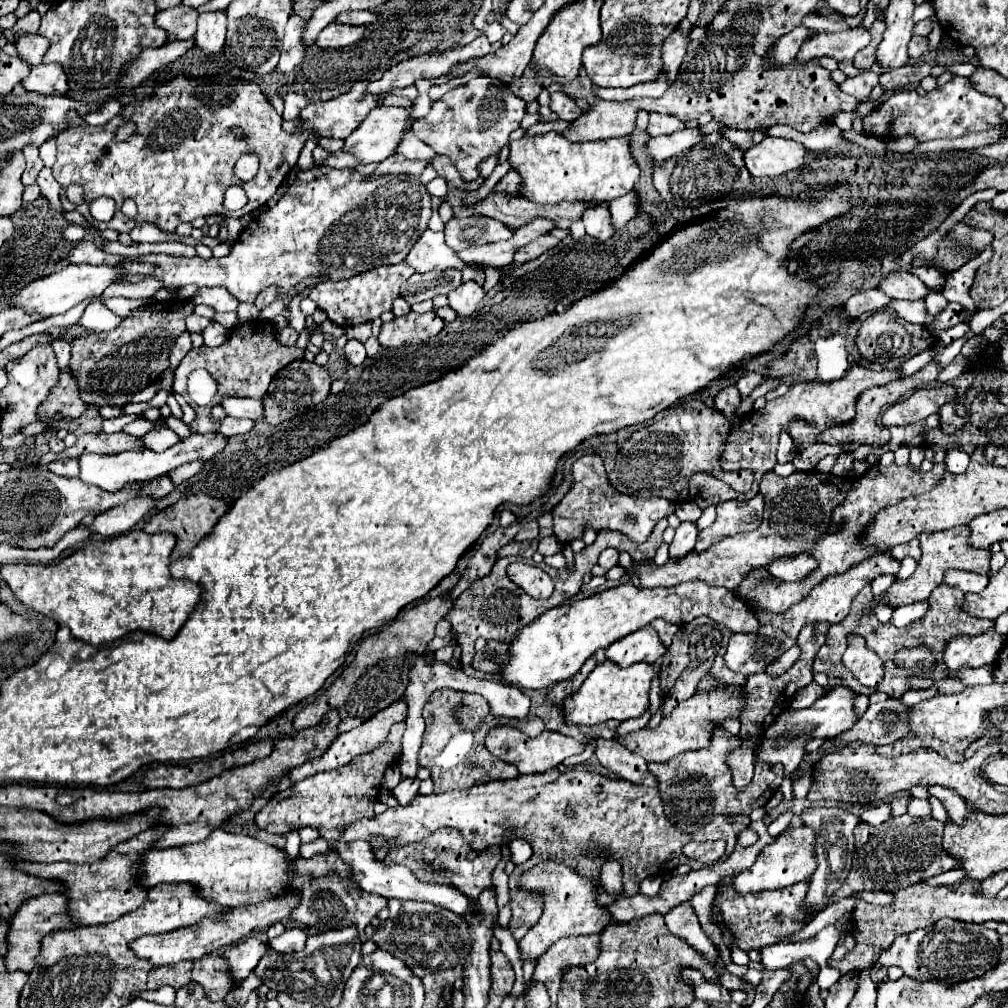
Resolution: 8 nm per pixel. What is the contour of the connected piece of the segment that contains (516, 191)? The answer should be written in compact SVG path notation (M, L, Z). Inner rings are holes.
M510 169L510 171L498 181L498 185L494 187L494 193L506 193L506 195L512 195L512 197L520 195L520 175L518 175L514 169Z

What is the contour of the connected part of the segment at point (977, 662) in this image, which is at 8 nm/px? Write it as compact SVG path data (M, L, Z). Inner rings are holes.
M994 629L982 635L960 635L948 641L944 649L944 663L950 673L960 667L982 667L996 661L1000 649L1004 647L1004 637Z

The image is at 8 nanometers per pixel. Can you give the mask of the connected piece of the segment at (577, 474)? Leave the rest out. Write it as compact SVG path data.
M584 455L574 463L574 487L570 493L552 509L554 515L554 535L560 543L570 543L584 535L584 529L590 527L598 531L620 531L634 543L644 543L654 529L654 525L674 513L674 503L664 497L638 499L618 493L606 477L602 459L598 455Z

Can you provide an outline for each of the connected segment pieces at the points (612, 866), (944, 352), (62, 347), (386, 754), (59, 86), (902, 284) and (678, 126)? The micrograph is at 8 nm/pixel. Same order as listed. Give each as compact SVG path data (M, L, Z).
M616 861L604 863L604 867L600 871L600 883L604 885L608 895L620 897L620 893L622 893L622 869L620 869L620 863L616 863Z
M970 331L964 337L953 341L949 346L937 352L933 357L933 361L939 364L942 368L947 367L954 358L961 353L964 343L974 336L974 332Z
M54 341L54 351L58 355L60 369L64 369L68 365L68 359L70 359L70 343L68 341Z
M396 723L392 725L384 745L378 745L372 753L362 753L356 757L356 761L350 761L348 765L334 769L334 771L324 771L316 773L286 791L280 791L270 797L270 801L256 813L256 825L268 833L276 835L286 835L288 831L298 831L302 827L314 827L320 831L324 839L336 839L344 833L346 825L362 819L362 817L372 817L374 815L374 803L380 793L382 777L384 771L394 763L400 755L400 741L406 725Z
M42 63L38 67L32 67L30 75L22 81L26 91L36 91L42 95L66 95L68 93L68 81L58 63Z
M898 271L898 273L886 275L878 289L882 289L892 299L906 299L906 301L926 299L926 293L928 293L928 287L916 275L912 275L908 271Z
M652 113L650 115L650 123L648 123L648 135L650 137L658 137L658 135L672 135L674 131L682 131L684 123L676 117L670 115L660 115L660 113Z

